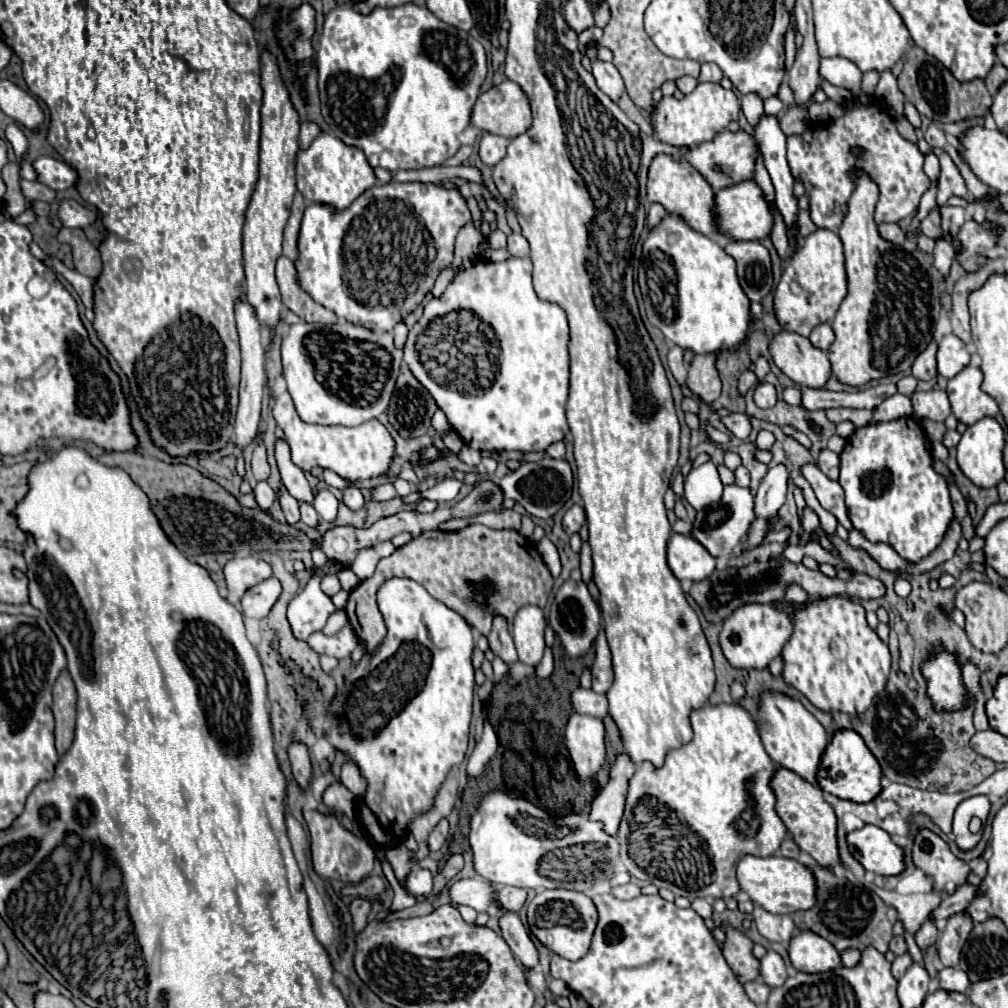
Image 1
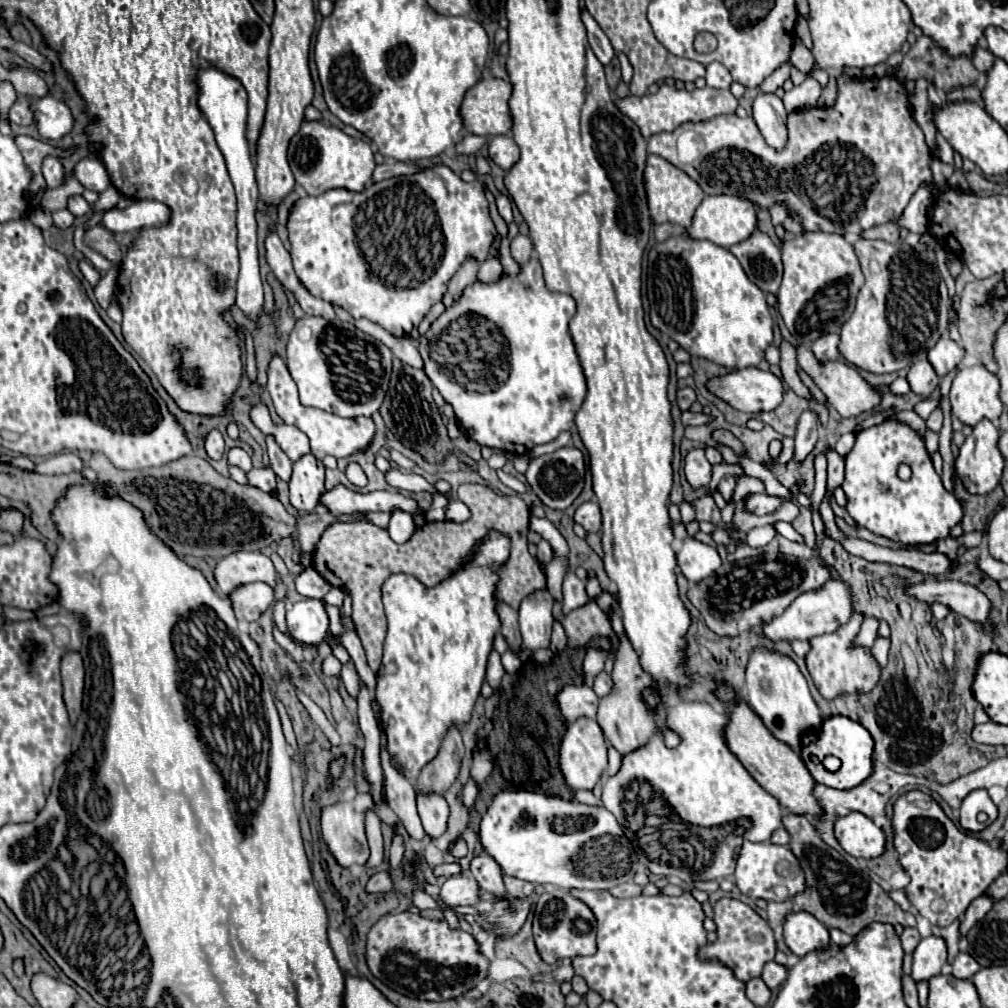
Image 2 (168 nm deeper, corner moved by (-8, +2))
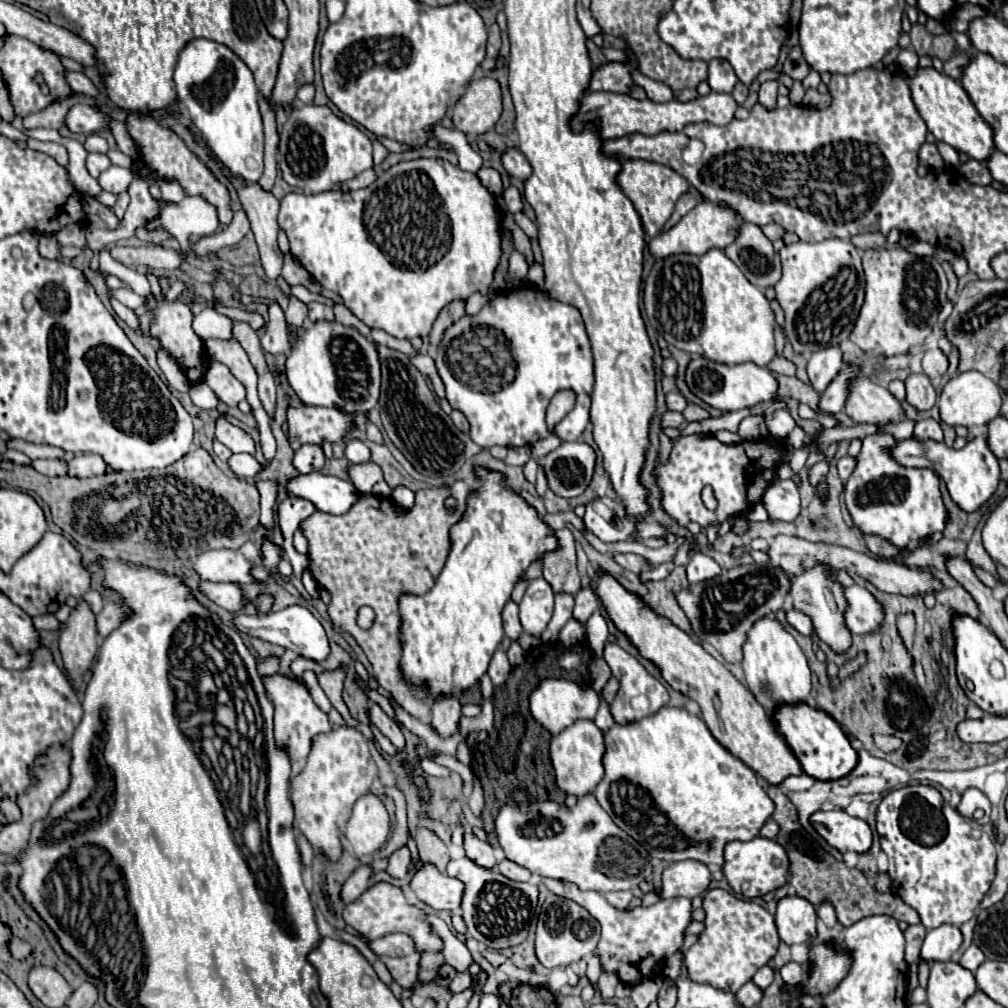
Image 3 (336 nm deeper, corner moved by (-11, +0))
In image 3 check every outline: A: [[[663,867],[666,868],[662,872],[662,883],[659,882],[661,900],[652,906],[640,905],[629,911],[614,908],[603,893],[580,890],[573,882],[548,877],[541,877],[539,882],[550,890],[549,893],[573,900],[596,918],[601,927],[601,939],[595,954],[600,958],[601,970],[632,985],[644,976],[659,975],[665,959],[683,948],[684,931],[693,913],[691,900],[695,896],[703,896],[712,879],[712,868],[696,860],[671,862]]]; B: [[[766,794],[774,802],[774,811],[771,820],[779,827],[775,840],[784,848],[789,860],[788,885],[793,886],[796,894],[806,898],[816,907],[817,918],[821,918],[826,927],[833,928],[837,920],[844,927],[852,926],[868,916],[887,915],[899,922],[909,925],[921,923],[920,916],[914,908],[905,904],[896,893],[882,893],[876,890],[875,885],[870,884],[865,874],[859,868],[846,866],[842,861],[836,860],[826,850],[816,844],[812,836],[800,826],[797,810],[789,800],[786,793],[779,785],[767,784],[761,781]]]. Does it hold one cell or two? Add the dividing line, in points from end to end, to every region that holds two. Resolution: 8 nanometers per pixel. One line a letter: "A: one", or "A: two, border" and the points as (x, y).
A: two, border (661, 899), (675, 896), (691, 899)
B: two, border (816, 907), (827, 899), (833, 906), (837, 919)

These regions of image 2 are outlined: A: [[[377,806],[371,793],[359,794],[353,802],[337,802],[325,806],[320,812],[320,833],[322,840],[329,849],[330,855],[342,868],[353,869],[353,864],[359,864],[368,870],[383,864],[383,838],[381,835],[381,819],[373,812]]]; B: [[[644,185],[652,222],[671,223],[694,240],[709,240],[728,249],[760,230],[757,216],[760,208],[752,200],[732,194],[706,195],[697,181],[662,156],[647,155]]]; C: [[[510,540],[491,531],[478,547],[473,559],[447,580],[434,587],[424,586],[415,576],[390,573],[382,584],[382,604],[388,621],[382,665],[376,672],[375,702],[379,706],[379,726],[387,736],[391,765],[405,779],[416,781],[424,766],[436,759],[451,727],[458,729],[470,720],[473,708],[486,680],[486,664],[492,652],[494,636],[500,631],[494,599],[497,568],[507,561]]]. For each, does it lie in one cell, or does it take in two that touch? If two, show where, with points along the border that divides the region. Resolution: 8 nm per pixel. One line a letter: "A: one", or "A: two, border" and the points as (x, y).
A: two, border (372, 810), (369, 809), (364, 814), (363, 819), (365, 837), (369, 847), (365, 868)
B: two, border (706, 195), (694, 211), (692, 222), (687, 231)
C: one

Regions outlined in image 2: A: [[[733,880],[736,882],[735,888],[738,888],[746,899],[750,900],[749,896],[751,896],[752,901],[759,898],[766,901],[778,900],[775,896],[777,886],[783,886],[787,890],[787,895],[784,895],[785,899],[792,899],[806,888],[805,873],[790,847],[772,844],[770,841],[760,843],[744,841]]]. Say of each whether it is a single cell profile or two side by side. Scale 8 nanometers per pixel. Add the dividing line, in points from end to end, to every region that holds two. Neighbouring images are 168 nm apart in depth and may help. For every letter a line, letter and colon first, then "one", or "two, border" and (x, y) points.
A: one

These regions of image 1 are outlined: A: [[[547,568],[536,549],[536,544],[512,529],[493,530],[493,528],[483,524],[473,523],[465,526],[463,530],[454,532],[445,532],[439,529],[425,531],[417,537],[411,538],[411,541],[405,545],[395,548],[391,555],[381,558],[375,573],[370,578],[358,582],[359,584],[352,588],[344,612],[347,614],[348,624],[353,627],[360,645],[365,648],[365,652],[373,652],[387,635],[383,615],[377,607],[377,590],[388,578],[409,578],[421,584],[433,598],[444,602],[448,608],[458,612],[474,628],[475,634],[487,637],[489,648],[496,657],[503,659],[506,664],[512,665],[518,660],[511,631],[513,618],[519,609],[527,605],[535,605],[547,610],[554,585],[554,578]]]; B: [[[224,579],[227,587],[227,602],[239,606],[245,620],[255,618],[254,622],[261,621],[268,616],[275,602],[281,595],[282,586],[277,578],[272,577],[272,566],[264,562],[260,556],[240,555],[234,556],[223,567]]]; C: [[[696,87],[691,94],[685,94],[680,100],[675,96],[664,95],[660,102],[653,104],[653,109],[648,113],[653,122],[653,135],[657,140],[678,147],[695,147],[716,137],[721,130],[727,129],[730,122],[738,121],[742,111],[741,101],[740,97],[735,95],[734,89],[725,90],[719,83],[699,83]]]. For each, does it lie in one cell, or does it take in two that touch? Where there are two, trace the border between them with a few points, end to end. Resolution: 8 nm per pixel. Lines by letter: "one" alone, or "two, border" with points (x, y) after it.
A: two, border (510, 625), (498, 614), (492, 619), (491, 628), (487, 636)
B: two, border (271, 577), (267, 577), (253, 585), (240, 598), (239, 605)
C: one

